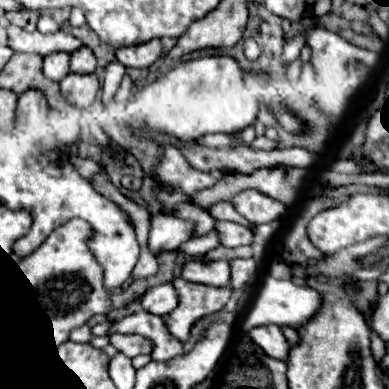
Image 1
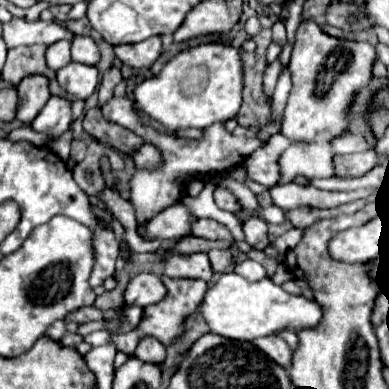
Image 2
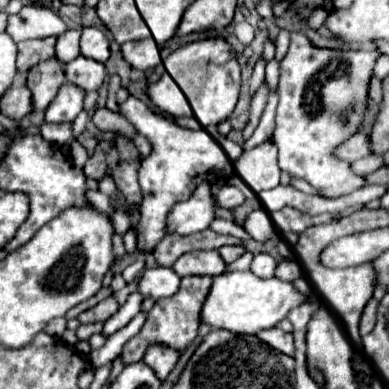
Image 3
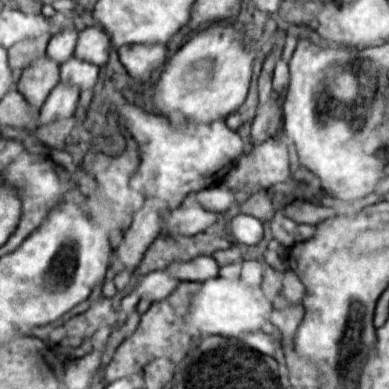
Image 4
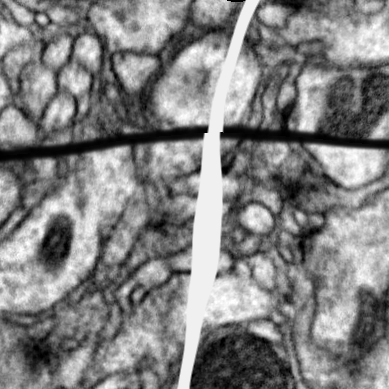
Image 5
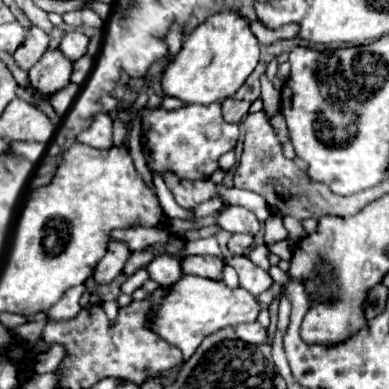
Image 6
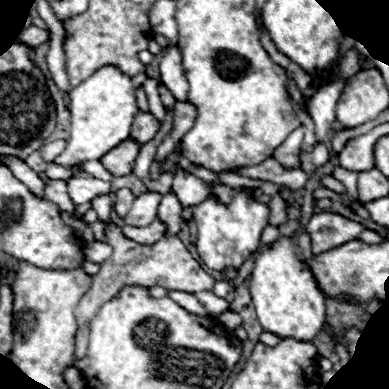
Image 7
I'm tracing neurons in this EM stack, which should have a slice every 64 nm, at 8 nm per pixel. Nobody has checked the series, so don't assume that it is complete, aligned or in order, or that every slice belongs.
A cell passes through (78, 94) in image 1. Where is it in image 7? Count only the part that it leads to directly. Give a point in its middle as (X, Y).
(372, 184)

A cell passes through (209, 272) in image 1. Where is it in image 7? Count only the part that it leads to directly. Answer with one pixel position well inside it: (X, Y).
(119, 161)

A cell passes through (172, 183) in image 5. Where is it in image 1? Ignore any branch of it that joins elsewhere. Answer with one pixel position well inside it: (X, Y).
(258, 208)

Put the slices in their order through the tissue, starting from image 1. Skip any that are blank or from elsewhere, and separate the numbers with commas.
1, 2, 3, 4, 5, 6, 7

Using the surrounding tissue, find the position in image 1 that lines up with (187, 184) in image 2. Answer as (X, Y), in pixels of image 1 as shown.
(204, 190)

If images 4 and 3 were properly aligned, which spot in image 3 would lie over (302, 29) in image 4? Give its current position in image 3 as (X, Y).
(293, 34)

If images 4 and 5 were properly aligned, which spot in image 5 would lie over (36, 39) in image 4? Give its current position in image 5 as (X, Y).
(30, 49)

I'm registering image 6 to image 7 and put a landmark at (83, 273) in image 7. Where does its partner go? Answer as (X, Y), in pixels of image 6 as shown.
(322, 230)

